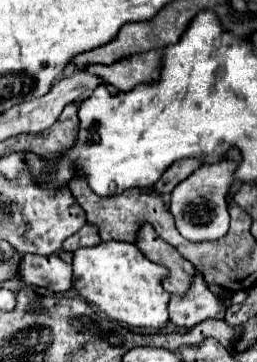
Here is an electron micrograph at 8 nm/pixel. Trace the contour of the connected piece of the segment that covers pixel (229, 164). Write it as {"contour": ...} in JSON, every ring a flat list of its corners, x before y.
{"contour":[[229,149,217,163,201,165,191,177,181,181,171,193,171,213,175,217,179,233,189,241,217,241,229,231,229,213,227,213,227,195,233,183,235,169,241,161,241,151]]}

